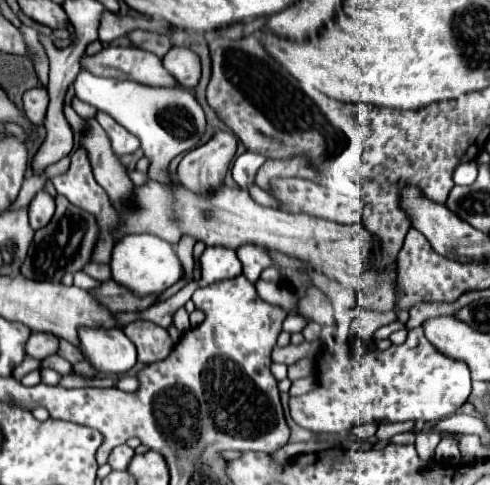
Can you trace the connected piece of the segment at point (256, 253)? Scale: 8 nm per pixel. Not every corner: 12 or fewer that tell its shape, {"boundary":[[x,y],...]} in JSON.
{"boundary":[[257,243],[237,247],[243,275],[251,283],[263,269],[277,268],[267,249]]}

